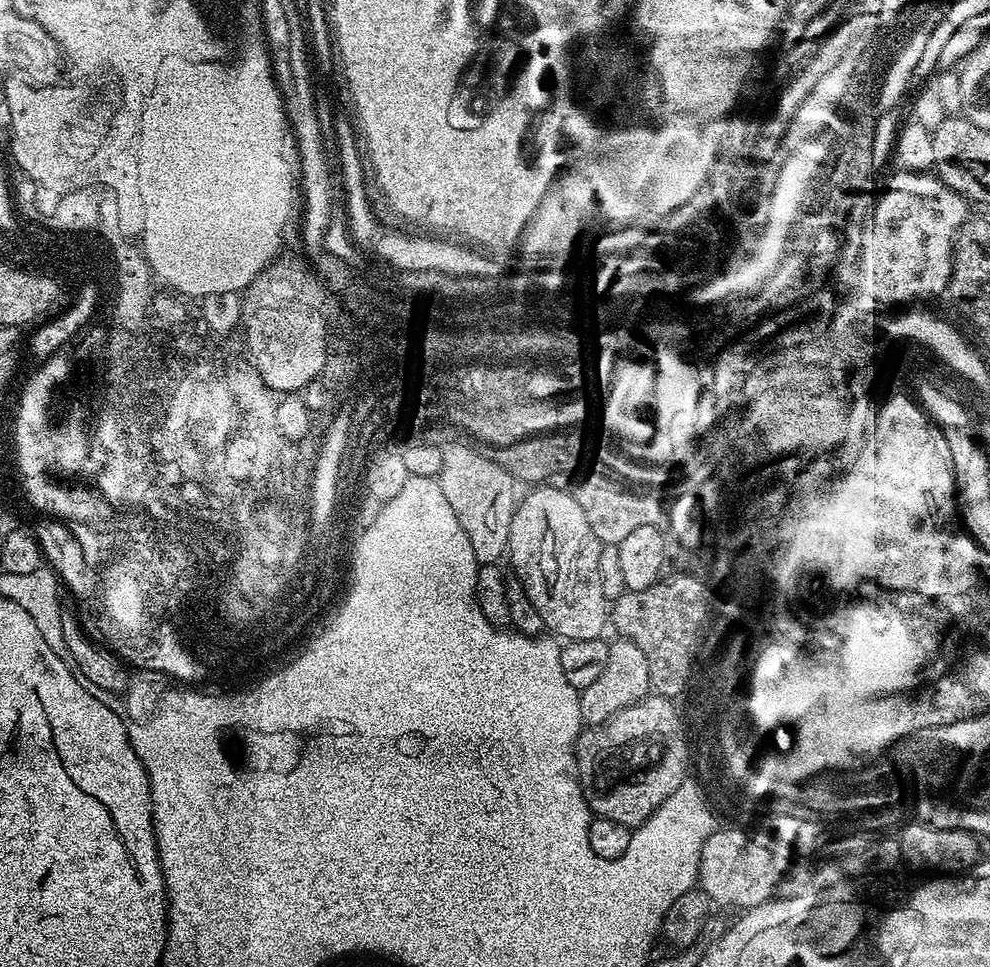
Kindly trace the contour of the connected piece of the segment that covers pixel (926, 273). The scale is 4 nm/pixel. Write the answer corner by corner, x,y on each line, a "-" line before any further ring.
931,171
894,172
886,181
886,187
892,191
892,238
886,236
886,258
884,260
880,258
880,286
871,289
881,300
893,300
900,306
904,304
904,300
920,300
923,296
936,296
947,289
948,280
952,277
954,245
964,221
969,219
970,204

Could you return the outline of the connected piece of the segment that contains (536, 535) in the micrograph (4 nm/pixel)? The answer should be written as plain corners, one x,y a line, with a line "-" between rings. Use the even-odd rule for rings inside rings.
533,487
529,491
532,493
516,505
506,551
507,559
512,559
511,571
522,582
534,610
542,614
549,633
557,632
552,634
564,636
565,641
601,639
605,635
604,624
606,628
610,620
610,604
602,594
602,578
598,578
598,554
602,545
594,530
590,530
590,522
586,522
586,514
582,514
571,491
548,487

